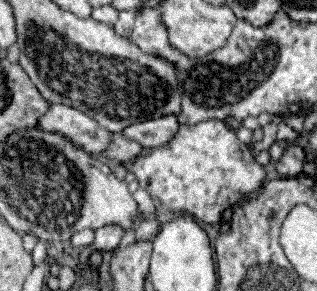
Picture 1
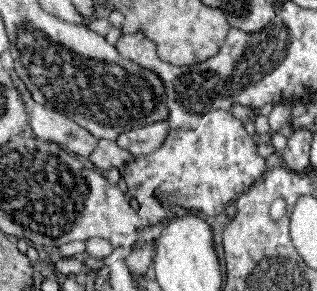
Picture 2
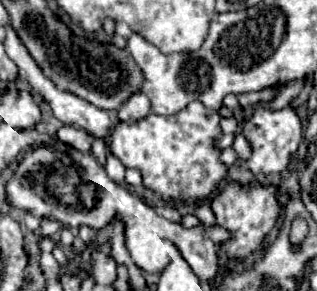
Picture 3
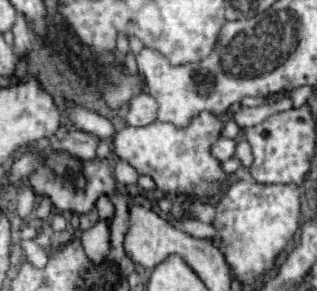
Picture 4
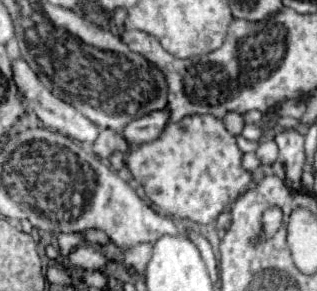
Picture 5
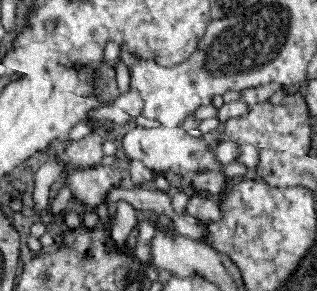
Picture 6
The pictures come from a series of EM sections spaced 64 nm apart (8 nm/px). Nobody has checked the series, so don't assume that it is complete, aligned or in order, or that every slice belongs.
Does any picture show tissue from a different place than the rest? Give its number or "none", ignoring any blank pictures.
none

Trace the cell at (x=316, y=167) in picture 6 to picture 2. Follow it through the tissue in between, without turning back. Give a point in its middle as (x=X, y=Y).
(x=296, y=156)

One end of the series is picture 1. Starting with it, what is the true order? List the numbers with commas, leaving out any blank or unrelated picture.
1, 2, 5, 3, 4, 6

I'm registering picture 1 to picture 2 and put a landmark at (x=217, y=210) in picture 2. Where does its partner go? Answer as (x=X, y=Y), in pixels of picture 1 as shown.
(x=211, y=219)

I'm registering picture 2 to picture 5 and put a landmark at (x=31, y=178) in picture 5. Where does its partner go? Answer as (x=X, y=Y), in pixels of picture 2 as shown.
(x=25, y=187)

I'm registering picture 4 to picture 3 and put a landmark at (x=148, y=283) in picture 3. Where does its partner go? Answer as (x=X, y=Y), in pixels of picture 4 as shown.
(x=138, y=275)

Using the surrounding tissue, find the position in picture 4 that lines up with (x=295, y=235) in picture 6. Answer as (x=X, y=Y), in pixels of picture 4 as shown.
(x=283, y=232)

